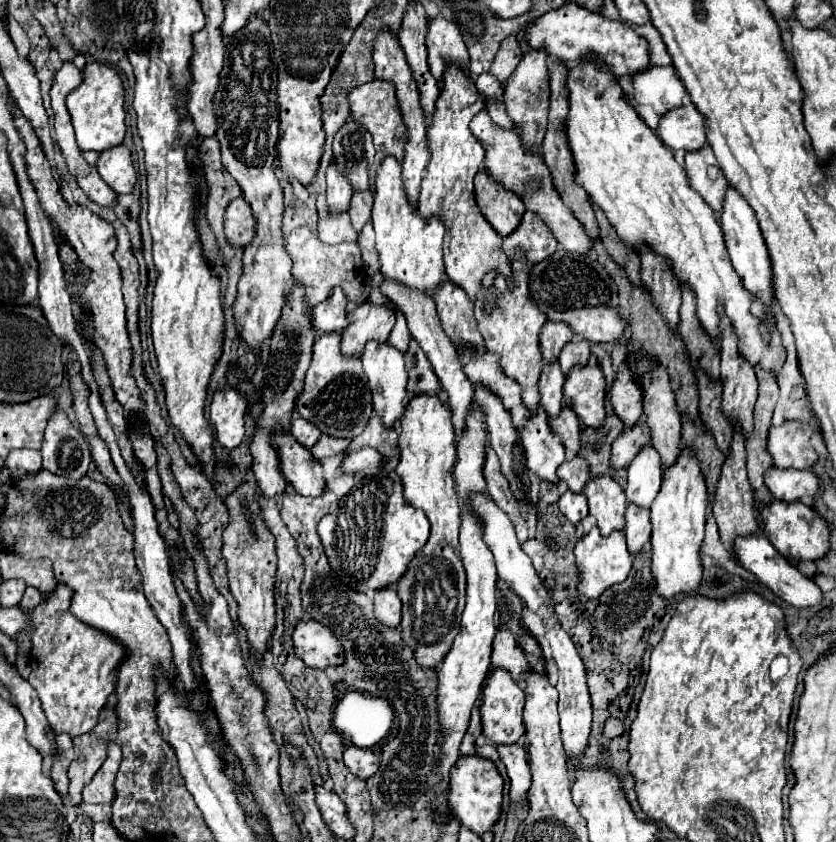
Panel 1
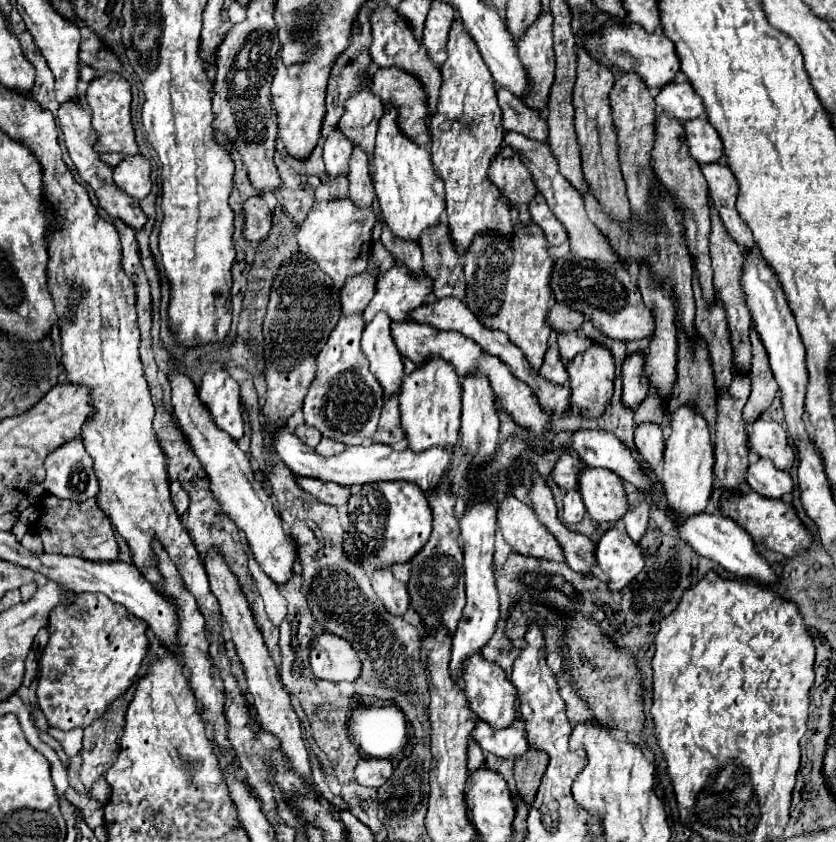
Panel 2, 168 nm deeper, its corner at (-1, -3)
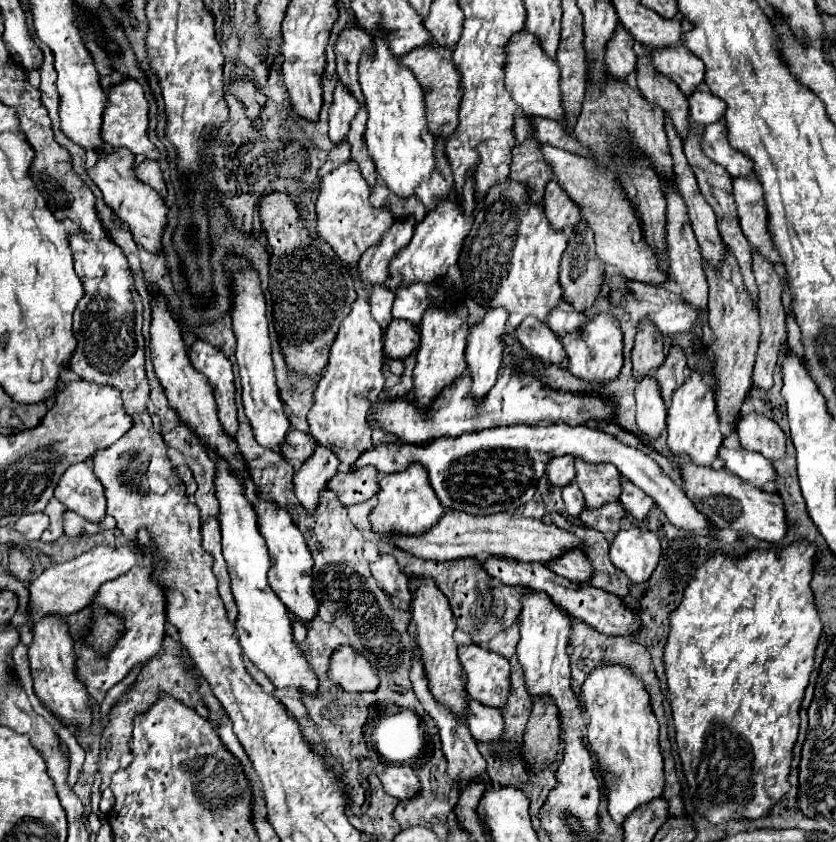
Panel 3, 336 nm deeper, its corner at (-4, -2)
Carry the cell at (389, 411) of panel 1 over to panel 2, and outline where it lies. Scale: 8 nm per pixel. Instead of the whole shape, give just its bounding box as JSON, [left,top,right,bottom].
[361,312,405,394]

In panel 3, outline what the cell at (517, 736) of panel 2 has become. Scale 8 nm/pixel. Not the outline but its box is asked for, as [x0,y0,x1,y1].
[468,699,504,743]

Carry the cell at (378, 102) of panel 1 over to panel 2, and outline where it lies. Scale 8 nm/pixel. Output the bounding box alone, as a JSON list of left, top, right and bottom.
[373,68,431,146]

